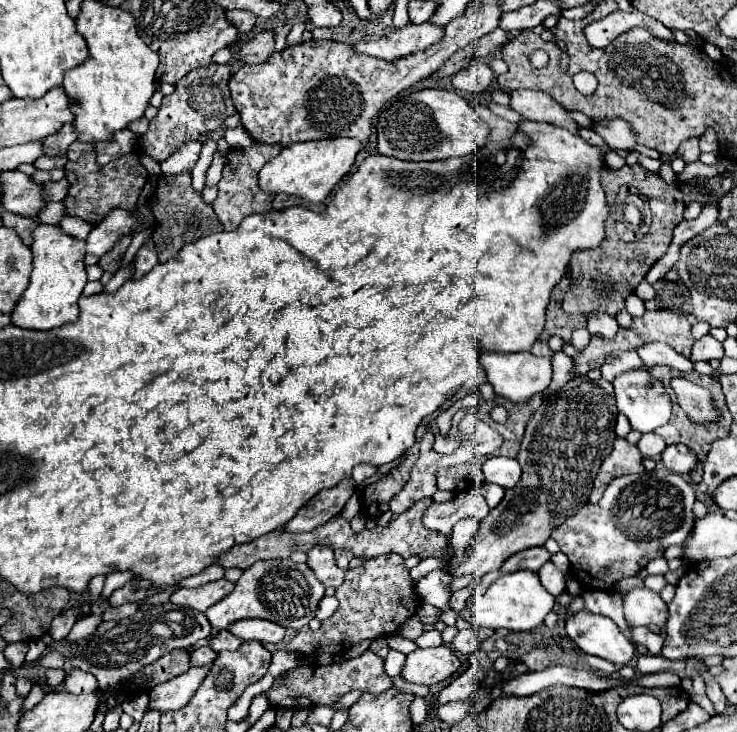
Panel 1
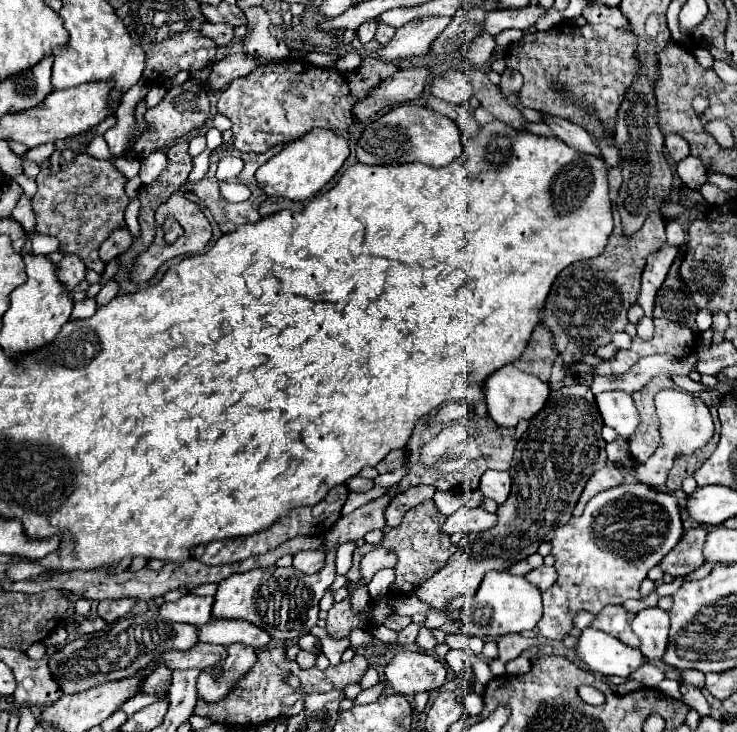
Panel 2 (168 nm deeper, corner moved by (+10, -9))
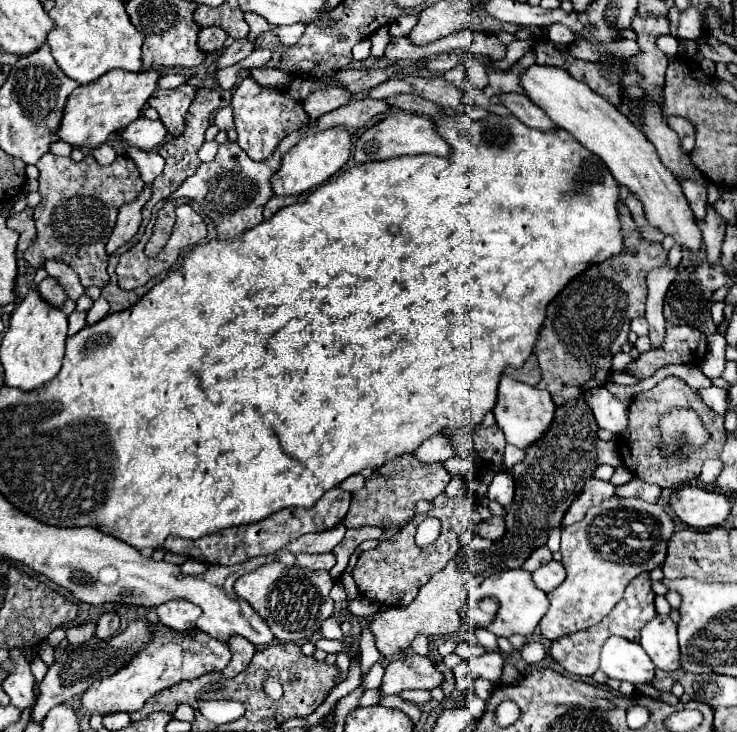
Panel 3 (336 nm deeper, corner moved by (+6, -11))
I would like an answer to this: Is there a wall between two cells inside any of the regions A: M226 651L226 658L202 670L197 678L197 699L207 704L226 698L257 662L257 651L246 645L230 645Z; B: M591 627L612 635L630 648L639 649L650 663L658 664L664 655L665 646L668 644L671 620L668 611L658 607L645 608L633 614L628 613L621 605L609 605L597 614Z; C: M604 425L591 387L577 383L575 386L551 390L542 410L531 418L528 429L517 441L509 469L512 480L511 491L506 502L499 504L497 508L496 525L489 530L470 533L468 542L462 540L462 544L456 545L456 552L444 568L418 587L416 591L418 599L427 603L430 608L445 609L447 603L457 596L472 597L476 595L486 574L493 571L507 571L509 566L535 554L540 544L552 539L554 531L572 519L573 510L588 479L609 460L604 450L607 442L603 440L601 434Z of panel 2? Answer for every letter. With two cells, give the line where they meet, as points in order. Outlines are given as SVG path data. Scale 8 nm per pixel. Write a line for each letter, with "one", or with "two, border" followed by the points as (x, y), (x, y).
A: one
B: two, border (634, 614), (630, 620), (630, 628), (640, 642), (639, 649)
C: one

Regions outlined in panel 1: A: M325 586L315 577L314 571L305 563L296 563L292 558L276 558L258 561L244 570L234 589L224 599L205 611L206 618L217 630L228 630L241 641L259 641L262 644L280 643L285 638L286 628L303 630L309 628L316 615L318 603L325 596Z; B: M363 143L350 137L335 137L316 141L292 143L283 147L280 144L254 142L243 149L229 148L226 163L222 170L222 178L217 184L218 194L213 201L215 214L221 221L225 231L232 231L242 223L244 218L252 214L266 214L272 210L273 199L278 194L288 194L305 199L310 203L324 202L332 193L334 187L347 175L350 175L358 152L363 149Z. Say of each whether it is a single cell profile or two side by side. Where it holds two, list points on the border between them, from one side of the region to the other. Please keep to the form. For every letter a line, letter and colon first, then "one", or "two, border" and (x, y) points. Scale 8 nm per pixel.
A: two, border (285, 628), (277, 622), (266, 618), (250, 617), (236, 620), (227, 629)
B: two, border (283, 147), (257, 173), (259, 186), (266, 192), (272, 192), (275, 195)

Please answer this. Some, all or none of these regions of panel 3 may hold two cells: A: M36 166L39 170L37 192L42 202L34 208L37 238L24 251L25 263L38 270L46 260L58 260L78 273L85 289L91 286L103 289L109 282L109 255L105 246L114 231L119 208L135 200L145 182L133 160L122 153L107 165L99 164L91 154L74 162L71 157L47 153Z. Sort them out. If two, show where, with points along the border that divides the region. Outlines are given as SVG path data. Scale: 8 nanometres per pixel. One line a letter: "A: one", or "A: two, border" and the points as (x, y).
A: one

